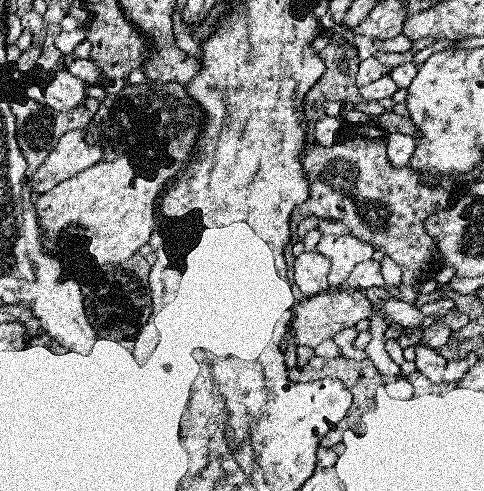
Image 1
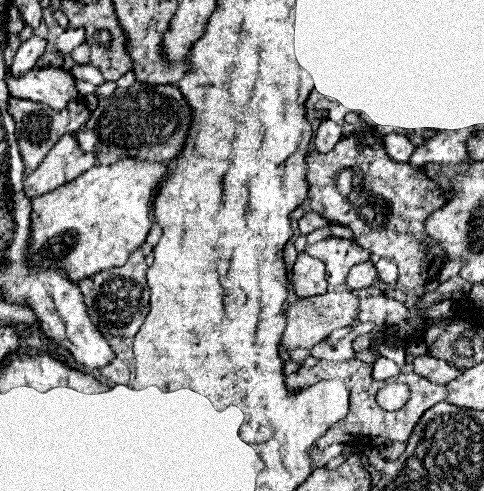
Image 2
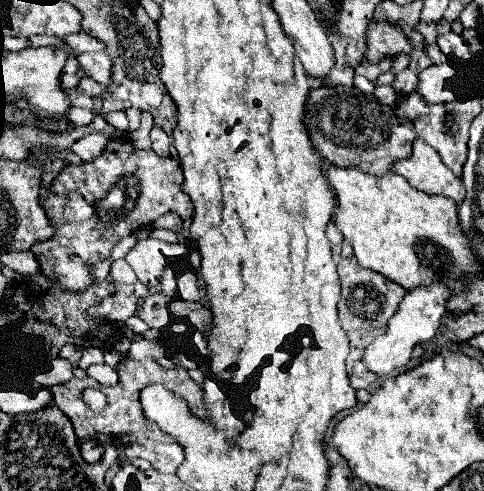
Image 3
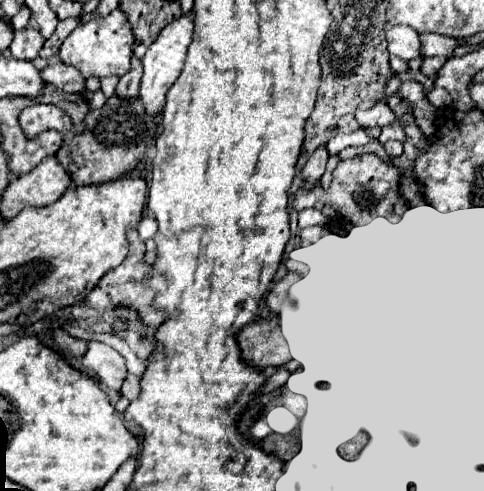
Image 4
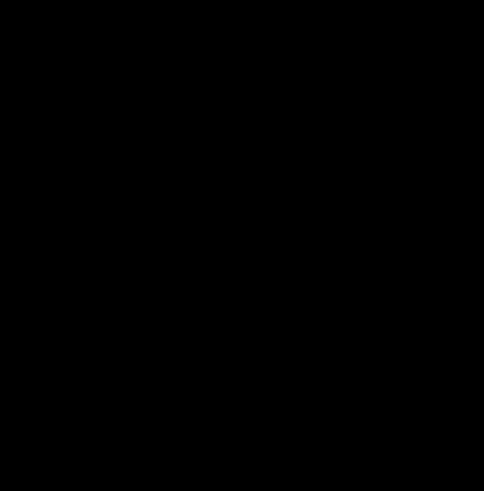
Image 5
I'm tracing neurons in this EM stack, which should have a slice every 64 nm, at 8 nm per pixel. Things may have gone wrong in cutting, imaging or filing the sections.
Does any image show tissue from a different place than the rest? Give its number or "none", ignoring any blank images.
none

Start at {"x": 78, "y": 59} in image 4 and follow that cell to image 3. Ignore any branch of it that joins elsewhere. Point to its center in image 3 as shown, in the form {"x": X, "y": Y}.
{"x": 382, "y": 39}

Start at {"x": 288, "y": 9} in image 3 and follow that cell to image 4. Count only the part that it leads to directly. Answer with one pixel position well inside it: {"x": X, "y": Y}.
{"x": 165, "y": 60}

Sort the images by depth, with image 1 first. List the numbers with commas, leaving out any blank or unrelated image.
1, 2, 3, 4

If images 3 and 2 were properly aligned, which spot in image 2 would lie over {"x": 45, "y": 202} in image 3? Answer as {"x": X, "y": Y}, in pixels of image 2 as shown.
{"x": 438, "y": 202}

